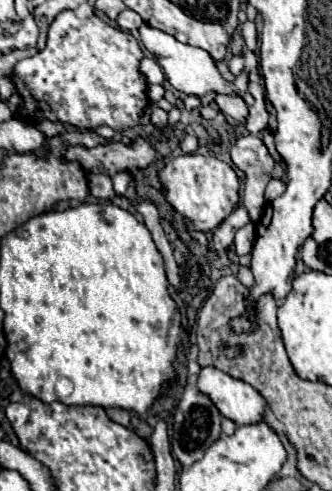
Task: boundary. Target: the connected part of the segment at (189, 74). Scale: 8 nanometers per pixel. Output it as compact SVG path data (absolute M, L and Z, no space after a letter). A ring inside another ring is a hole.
M142 23L140 29L140 41L142 45L148 49L148 53L152 53L158 61L158 65L162 67L166 79L170 81L170 85L182 93L188 95L196 95L202 97L206 93L224 93L224 95L244 95L248 92L249 74L243 70L240 75L235 78L235 81L226 81L220 71L216 69L216 61L212 59L212 55L200 47L192 47L186 43L180 43L174 35L168 35L160 29L152 29L150 25Z

